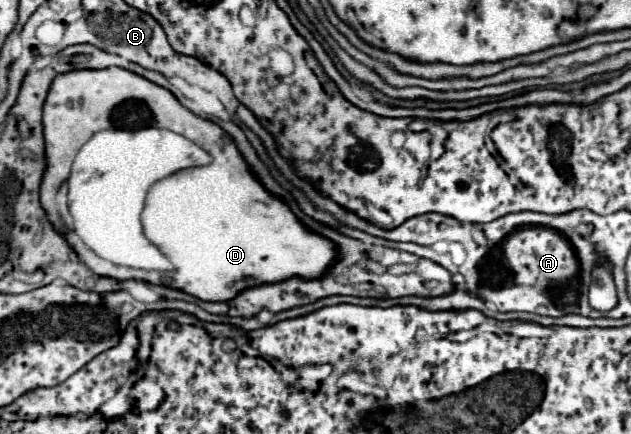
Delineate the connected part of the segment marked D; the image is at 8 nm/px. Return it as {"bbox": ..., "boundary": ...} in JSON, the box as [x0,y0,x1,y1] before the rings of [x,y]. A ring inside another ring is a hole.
{"bbox":[40,68,334,302],"boundary":[[[104,68],[104,70],[74,70],[66,72],[54,78],[52,88],[48,92],[48,98],[44,102],[44,138],[46,138],[46,158],[48,166],[42,178],[40,188],[40,202],[46,210],[50,222],[54,228],[66,236],[68,244],[74,248],[74,252],[80,256],[80,260],[98,276],[108,276],[116,280],[144,280],[150,284],[162,284],[170,288],[178,288],[190,296],[196,296],[204,302],[222,302],[222,300],[234,300],[242,288],[252,288],[254,284],[276,284],[278,280],[290,280],[290,276],[322,276],[326,272],[326,264],[334,260],[334,244],[326,240],[326,236],[318,236],[316,232],[306,232],[302,224],[298,224],[298,218],[290,210],[290,206],[270,194],[256,174],[250,170],[248,162],[240,154],[238,146],[226,134],[218,124],[204,120],[190,110],[186,110],[172,92],[166,88],[134,74],[124,68]],[[138,128],[166,128],[172,130],[206,152],[214,156],[214,162],[210,166],[198,166],[192,168],[192,176],[182,176],[182,172],[176,172],[174,176],[168,176],[160,182],[156,182],[146,200],[146,208],[142,212],[141,220],[146,237],[174,264],[174,272],[150,272],[150,270],[136,270],[136,268],[124,268],[118,264],[112,264],[108,260],[102,260],[96,256],[72,230],[72,216],[68,212],[68,188],[66,180],[74,162],[74,156],[78,154],[78,148],[90,140],[100,130],[138,130]]]}

